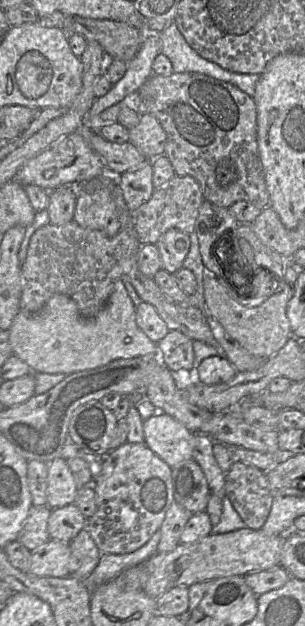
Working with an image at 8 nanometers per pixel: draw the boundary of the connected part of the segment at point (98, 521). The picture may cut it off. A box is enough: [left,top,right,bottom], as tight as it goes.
[87,442,174,554]

